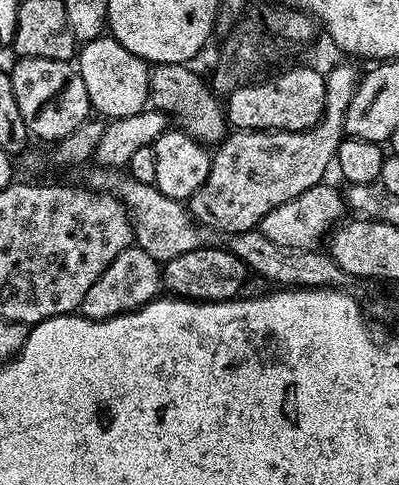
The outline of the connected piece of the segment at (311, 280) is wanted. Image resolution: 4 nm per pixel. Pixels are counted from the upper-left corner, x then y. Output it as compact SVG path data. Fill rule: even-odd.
M260 231L234 232L228 237L227 247L244 262L250 273L258 272L265 280L270 280L273 286L287 288L328 288L341 286L347 277L343 269L324 251L308 248L295 250L292 246L279 246L270 242Z

